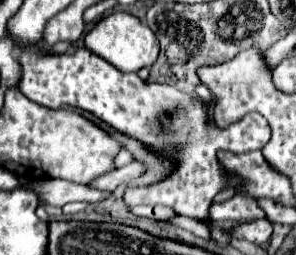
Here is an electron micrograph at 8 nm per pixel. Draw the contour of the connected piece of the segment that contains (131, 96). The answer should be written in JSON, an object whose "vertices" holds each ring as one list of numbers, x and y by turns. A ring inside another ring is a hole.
{"vertices":[[23,48,19,62,23,66,19,90,29,100,53,110,61,106,87,110,117,132,139,140,157,156,175,162,175,170,163,180,141,188,127,188,127,204,163,204,177,214,207,220,213,198,223,188,237,188,243,184,239,174,233,174,219,164,215,152,219,148,237,146,237,138,239,146,243,146,243,138,247,138,249,144,257,142,257,146,263,146,263,138,265,144,271,138,267,120,257,112,249,112,239,122,219,128,209,118,209,106,205,102,191,98,175,86,143,82,137,74,125,74,87,48,77,48,73,54,61,56,43,54,39,48]]}

